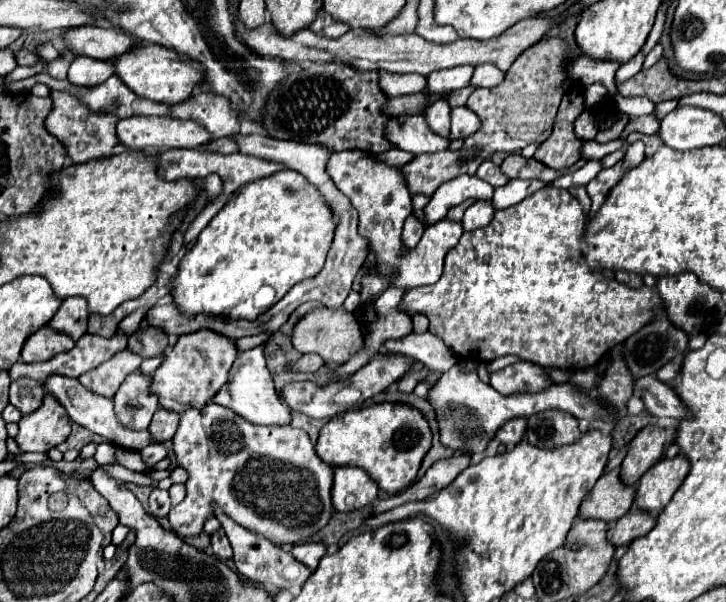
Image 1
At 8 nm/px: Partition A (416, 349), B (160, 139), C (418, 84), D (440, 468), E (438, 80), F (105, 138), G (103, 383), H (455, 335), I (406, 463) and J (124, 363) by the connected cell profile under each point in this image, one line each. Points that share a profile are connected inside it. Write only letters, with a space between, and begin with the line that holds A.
A
B
C
D
E
F
G J
H
I

